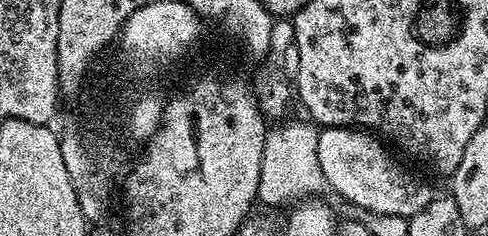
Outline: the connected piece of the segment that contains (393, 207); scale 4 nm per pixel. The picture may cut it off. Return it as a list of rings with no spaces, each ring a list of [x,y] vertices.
[[[322,127],[317,137],[319,166],[325,175],[326,185],[339,192],[343,199],[363,208],[363,211],[408,218],[423,210],[423,206],[433,200],[434,189],[416,180],[374,133],[364,128]]]

